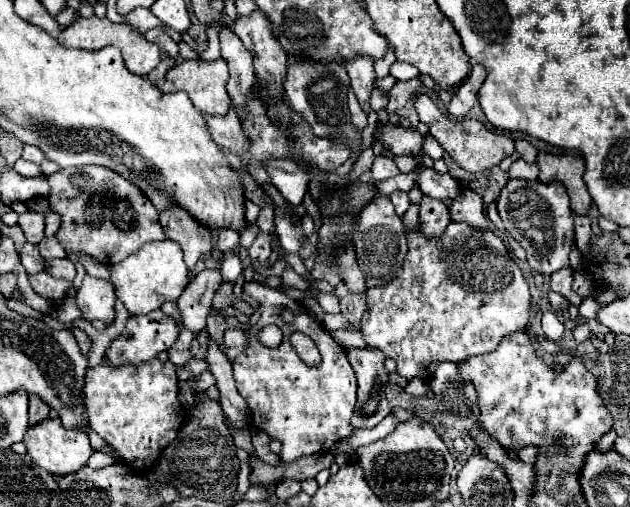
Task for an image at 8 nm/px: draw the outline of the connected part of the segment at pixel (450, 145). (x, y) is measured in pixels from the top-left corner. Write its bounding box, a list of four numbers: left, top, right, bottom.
[415,94,515,172]

